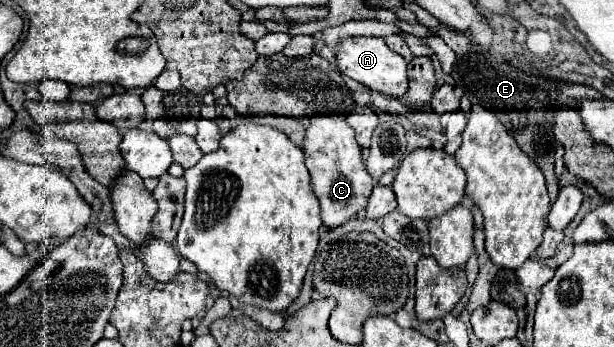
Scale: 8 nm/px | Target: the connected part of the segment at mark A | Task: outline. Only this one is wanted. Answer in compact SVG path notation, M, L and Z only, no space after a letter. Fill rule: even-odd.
M359 36L359 38L339 40L337 52L335 52L335 64L345 76L369 86L371 90L375 90L379 94L399 98L407 90L407 64L401 58L401 54L387 48L383 38Z

